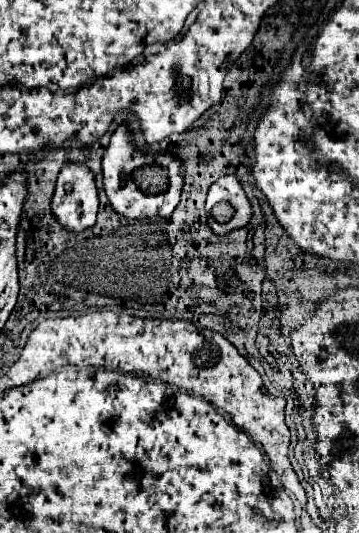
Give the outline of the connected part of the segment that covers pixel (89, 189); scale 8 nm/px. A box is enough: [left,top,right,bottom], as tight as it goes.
[51,164,97,232]

